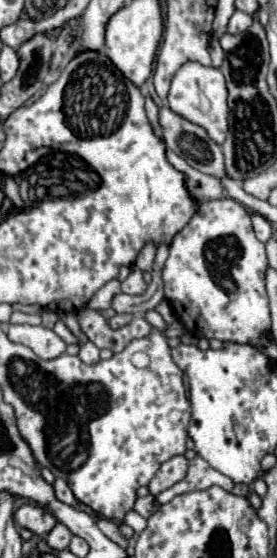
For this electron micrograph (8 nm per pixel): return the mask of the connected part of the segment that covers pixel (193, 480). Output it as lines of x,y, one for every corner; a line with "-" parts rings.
200,456
188,460
188,474
184,480
180,480
178,484
174,484
172,488
160,492
156,496
156,504
166,504
170,502
174,496
178,494
186,494
186,492
194,492
194,490
206,490
210,486
220,486
224,490
232,490
234,482
220,474
218,470
214,470
206,460
202,460

